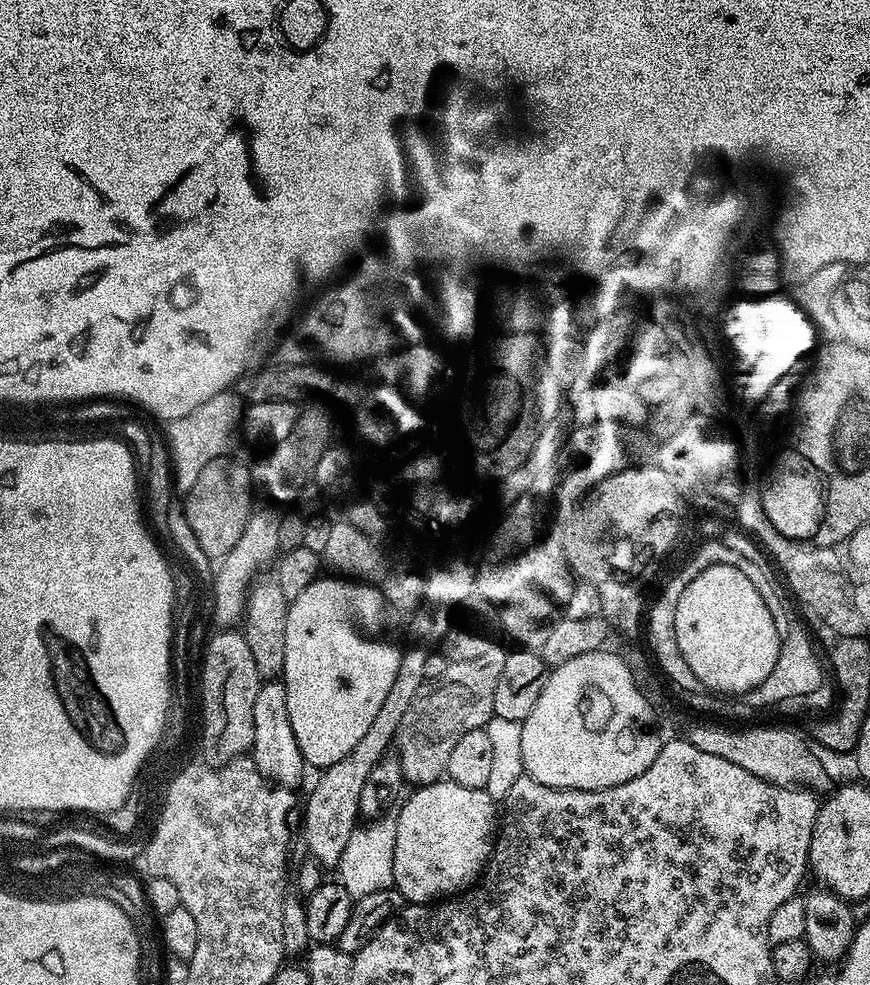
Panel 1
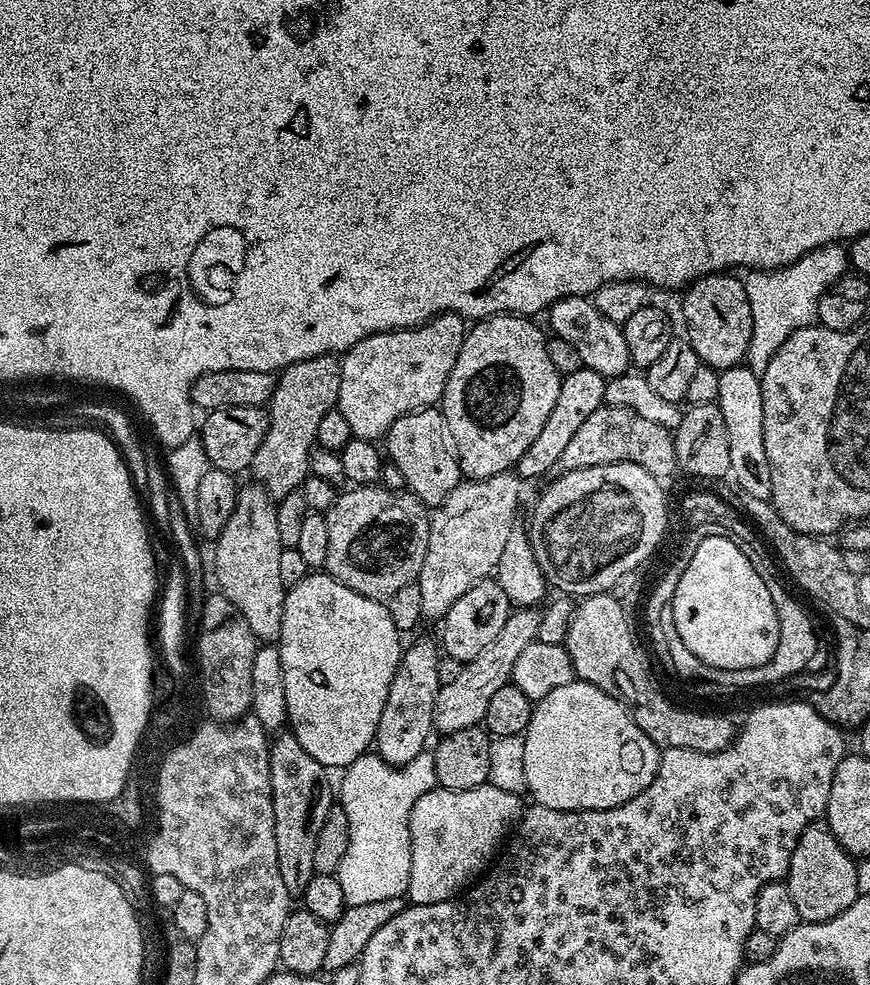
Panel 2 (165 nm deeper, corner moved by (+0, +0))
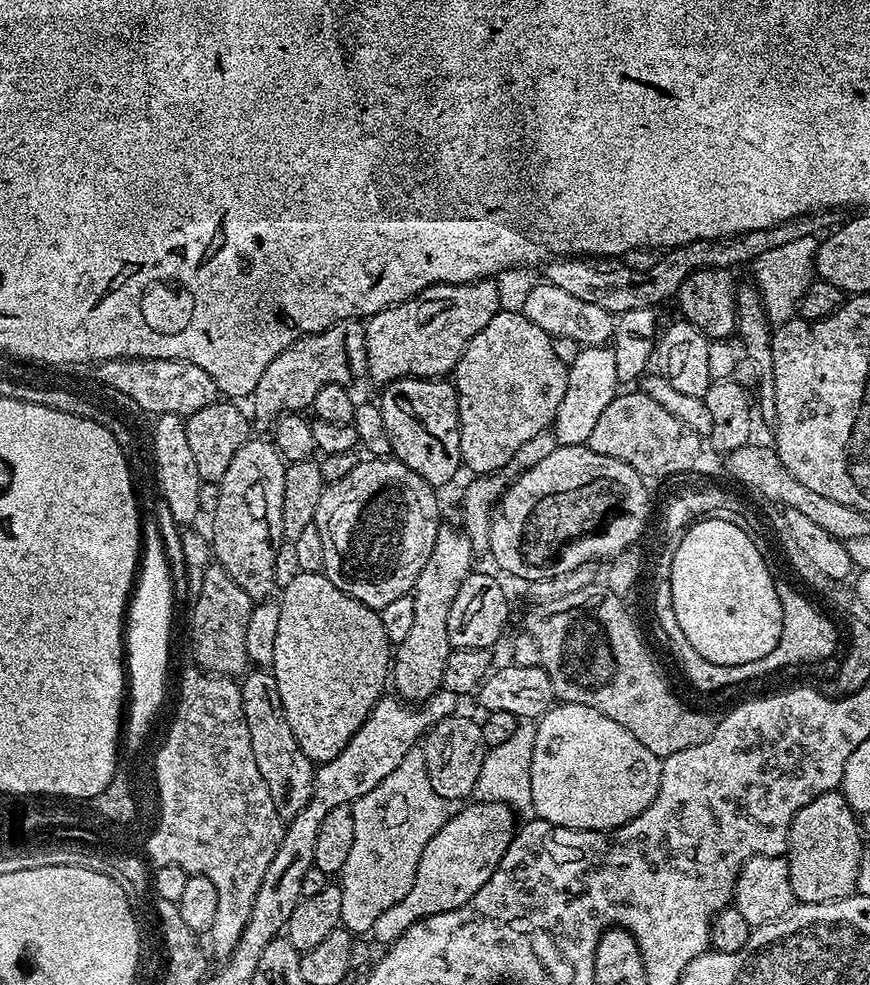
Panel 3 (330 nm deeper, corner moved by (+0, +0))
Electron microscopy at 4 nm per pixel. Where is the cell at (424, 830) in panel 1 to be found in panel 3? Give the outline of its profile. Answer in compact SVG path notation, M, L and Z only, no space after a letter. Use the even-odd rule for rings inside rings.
M468 802L461 808L464 808L461 812L453 811L442 830L426 842L426 850L422 850L422 858L418 858L418 870L410 894L374 922L370 936L381 946L394 943L410 926L414 926L414 922L424 920L430 914L458 910L458 906L470 902L470 898L486 886L498 862L502 862L502 854L506 854L518 824L517 813L507 804L498 802Z

